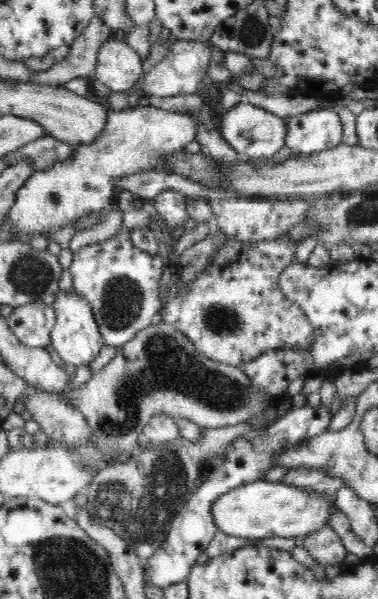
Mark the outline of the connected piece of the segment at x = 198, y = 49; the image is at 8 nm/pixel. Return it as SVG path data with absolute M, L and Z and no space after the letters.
M209 39L207 40L174 40L172 48L168 50L168 54L164 56L162 62L156 63L156 66L152 67L152 70L145 72L141 78L142 82L142 96L159 96L165 98L166 96L174 96L176 94L192 94L200 90L202 80L205 78L206 67L212 59L212 56L217 54L216 49L212 46Z

